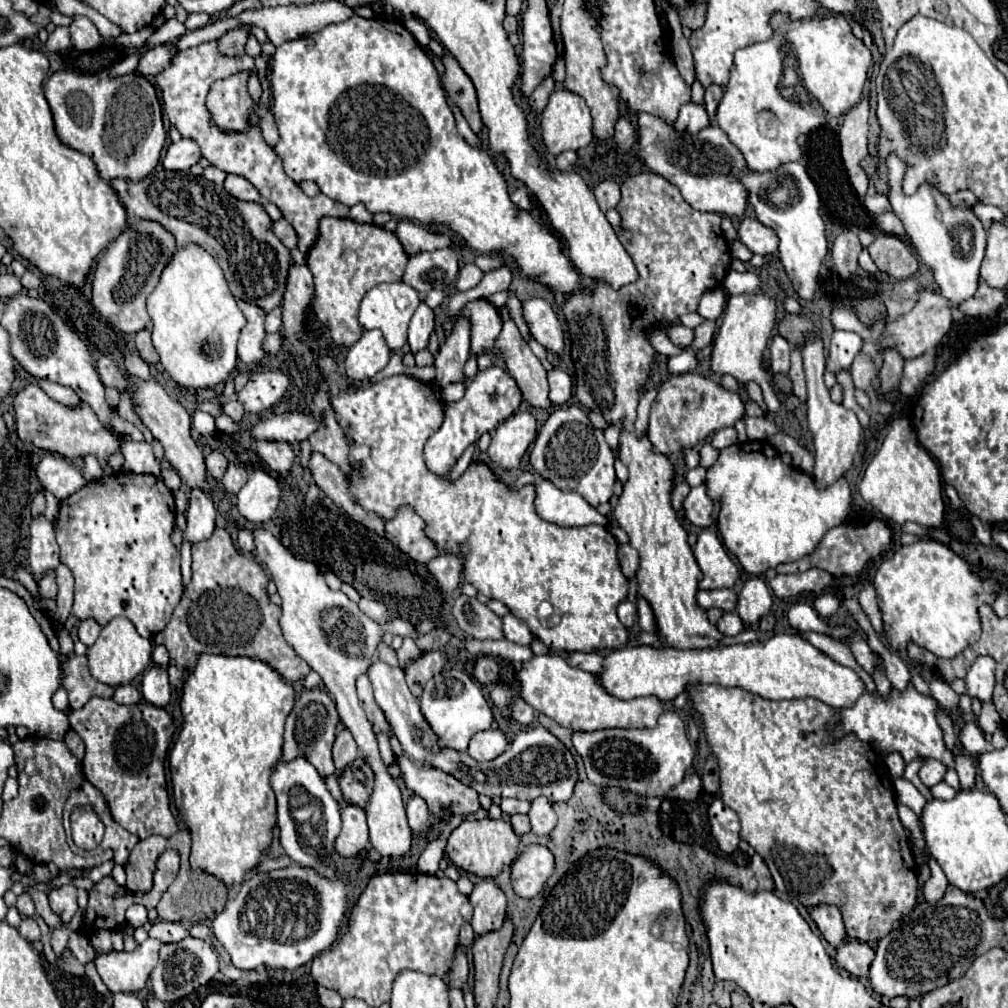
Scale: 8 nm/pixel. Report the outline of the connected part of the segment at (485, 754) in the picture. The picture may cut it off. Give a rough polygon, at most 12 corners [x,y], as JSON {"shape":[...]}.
{"shape":[[500,729],[480,731],[468,745],[476,761],[496,759],[508,741]]}

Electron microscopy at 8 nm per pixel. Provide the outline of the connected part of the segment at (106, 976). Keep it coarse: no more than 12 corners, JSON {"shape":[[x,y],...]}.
{"shape":[[160,941],[134,951],[96,955],[96,969],[112,991],[146,987]]}

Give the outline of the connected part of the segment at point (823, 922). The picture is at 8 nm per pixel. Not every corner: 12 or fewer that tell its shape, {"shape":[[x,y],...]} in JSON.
{"shape":[[812,907],[810,915],[824,939],[838,947],[844,921],[838,907]]}

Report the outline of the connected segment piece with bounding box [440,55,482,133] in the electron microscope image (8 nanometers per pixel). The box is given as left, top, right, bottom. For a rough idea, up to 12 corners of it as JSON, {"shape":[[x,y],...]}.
{"shape":[[452,55],[440,57],[442,89],[474,133],[482,131],[476,89]]}

